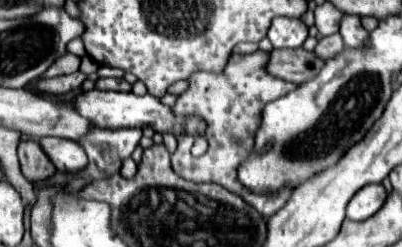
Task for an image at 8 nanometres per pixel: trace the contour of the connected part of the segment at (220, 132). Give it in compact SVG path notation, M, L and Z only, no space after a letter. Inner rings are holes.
M256 50L254 54L248 54L248 56L232 54L226 64L226 70L222 74L198 72L190 78L190 88L178 96L178 100L174 104L174 112L184 114L184 116L200 114L208 124L206 138L208 138L210 146L204 156L194 158L190 154L192 136L178 138L178 148L172 154L172 168L178 176L182 176L184 180L190 180L190 182L222 184L226 190L242 196L248 204L252 204L264 218L270 218L284 206L284 202L288 200L292 190L286 190L286 192L282 190L278 196L266 198L266 196L250 194L246 188L242 188L242 184L236 178L236 168L250 154L250 150L254 146L254 132L260 126L260 114L262 114L264 104L276 100L278 96L282 96L284 92L290 92L294 88L294 84L270 76L264 70L266 60L268 60L268 52L262 52L262 50Z

